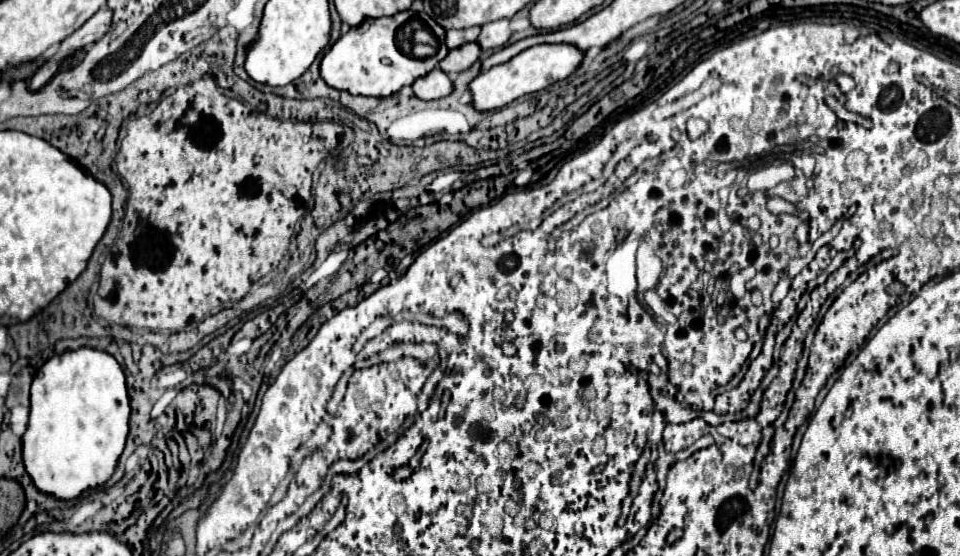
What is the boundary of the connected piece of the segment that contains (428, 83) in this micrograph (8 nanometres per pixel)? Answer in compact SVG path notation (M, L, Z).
M435 67L427 75L415 79L411 89L419 99L441 99L453 91L453 83L445 73L441 73L441 69Z

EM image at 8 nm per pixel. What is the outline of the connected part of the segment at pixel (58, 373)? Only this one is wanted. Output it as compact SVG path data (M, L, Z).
M79 347L45 361L31 383L31 413L23 435L23 463L35 487L57 499L75 499L87 489L103 485L115 471L129 431L129 395L121 365L105 351Z

